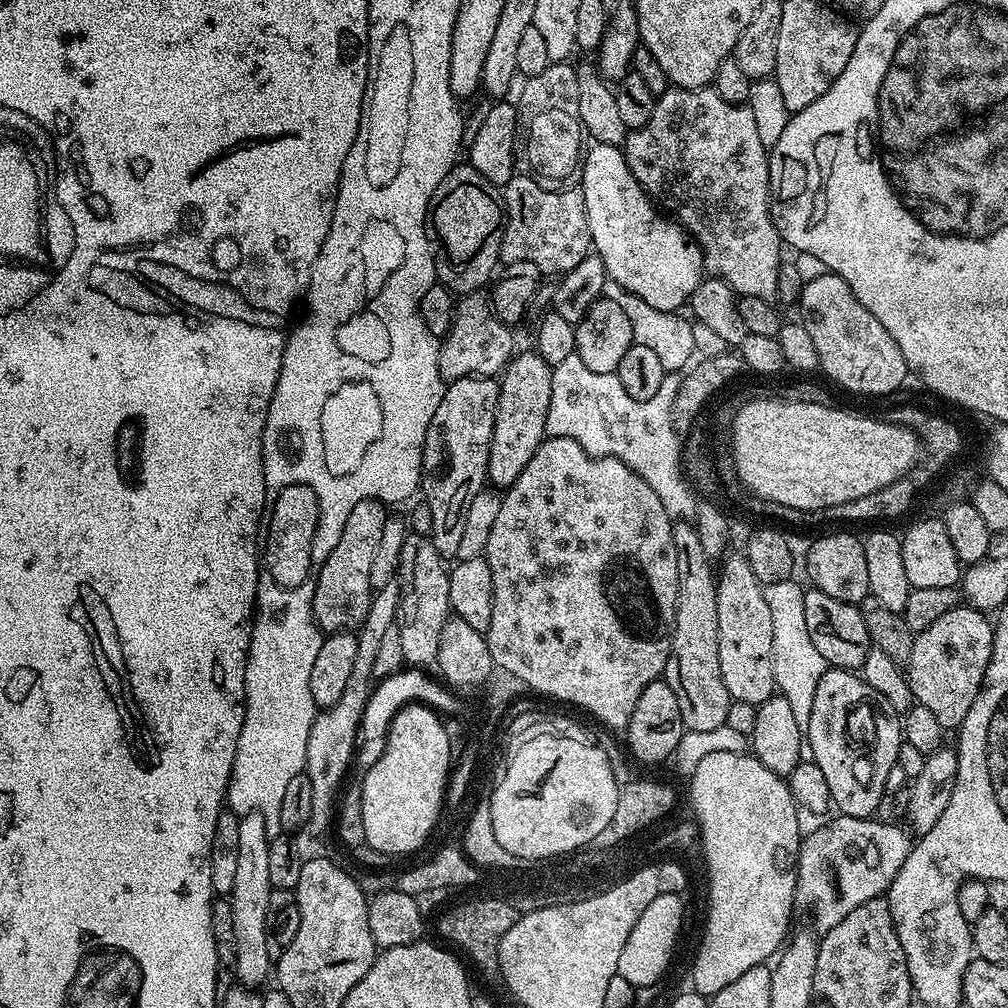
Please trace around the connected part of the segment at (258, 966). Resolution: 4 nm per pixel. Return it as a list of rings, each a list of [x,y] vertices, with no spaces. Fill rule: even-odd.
[[[251,812],[240,817],[238,826],[238,867],[234,877],[234,890],[231,894],[232,909],[234,910],[234,942],[236,943],[236,979],[243,987],[259,989],[264,979],[269,979],[274,968],[274,961],[266,951],[266,902],[270,902],[273,886],[269,875],[270,838],[266,834],[266,822],[262,814]]]

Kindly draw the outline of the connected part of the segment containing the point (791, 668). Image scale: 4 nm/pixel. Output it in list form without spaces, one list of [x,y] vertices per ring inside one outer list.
[[[795,579],[783,580],[765,587],[764,597],[774,618],[774,674],[779,695],[790,702],[798,730],[807,733],[810,726],[810,710],[814,706],[814,690],[826,671],[822,654],[814,650],[810,642],[810,630],[806,630],[806,610],[804,609],[805,589],[796,585]]]

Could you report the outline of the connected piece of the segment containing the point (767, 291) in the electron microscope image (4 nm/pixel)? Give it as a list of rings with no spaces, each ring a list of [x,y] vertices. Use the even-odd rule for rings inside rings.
[[[712,86],[706,88],[669,87],[667,92],[657,95],[654,114],[650,114],[650,122],[646,122],[646,126],[629,131],[628,136],[624,139],[622,151],[628,163],[628,169],[634,174],[634,178],[638,178],[644,191],[661,209],[671,213],[676,223],[699,244],[700,252],[704,255],[704,270],[709,277],[724,280],[740,296],[753,296],[771,301],[777,299],[778,274],[782,263],[782,257],[780,257],[782,241],[772,221],[772,191],[770,190],[770,170],[768,169],[770,152],[769,149],[762,146],[761,140],[758,139],[758,129],[754,127],[754,110],[750,110],[747,103],[731,104],[726,102],[726,98],[722,98],[722,94],[718,94],[715,87]]]

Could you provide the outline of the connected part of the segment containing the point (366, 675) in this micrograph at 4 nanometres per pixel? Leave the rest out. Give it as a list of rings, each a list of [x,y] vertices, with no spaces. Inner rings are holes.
[[[393,582],[375,589],[372,593],[370,610],[366,614],[364,623],[356,632],[358,642],[358,655],[354,658],[354,670],[346,682],[346,690],[342,698],[334,702],[334,706],[317,711],[314,726],[310,726],[310,742],[306,742],[306,762],[304,772],[310,778],[310,787],[314,794],[311,831],[329,831],[334,820],[334,809],[338,804],[338,797],[342,792],[340,779],[348,772],[348,763],[354,760],[354,749],[358,744],[360,731],[360,715],[366,710],[366,702],[371,696],[374,687],[372,671],[374,670],[374,657],[378,654],[378,646],[386,630],[396,623],[396,615],[400,609],[400,585]]]

